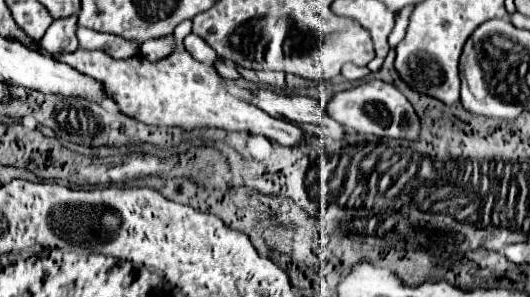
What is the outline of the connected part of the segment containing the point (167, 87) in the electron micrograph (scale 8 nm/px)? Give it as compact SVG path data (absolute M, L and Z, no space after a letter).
M78 49L76 53L64 53L62 57L56 59L102 81L108 95L116 101L122 113L126 113L128 117L140 123L158 125L158 127L180 127L184 131L212 127L224 131L254 133L284 147L294 147L304 143L300 141L300 133L304 133L300 127L292 127L292 123L274 119L266 115L266 111L256 109L254 105L232 97L222 85L222 75L216 71L216 67L192 59L192 55L184 49L154 63L144 61L144 57L140 55L124 61L116 61L106 53L82 51L82 49Z

